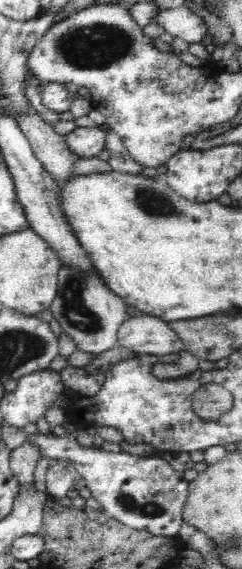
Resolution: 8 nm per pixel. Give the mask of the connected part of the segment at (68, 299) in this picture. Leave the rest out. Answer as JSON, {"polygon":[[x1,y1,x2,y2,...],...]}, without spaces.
{"polygon":[[62,265,57,276,58,294,50,310,63,332,72,338,73,344,95,357,117,345,118,330,130,317,127,315,126,301,112,292,99,272,94,269,89,275]]}

